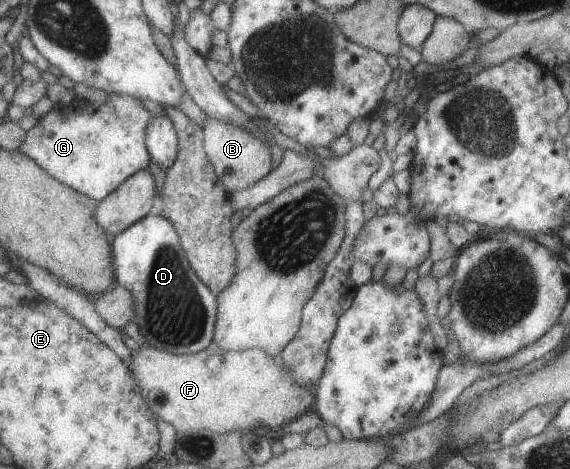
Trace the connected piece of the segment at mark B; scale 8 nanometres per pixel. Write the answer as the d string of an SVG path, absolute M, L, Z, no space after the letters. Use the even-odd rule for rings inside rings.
M207 116L204 119L204 144L210 160L216 167L221 181L226 185L229 194L253 187L259 180L270 175L273 169L271 149L248 129L237 127L220 119Z

